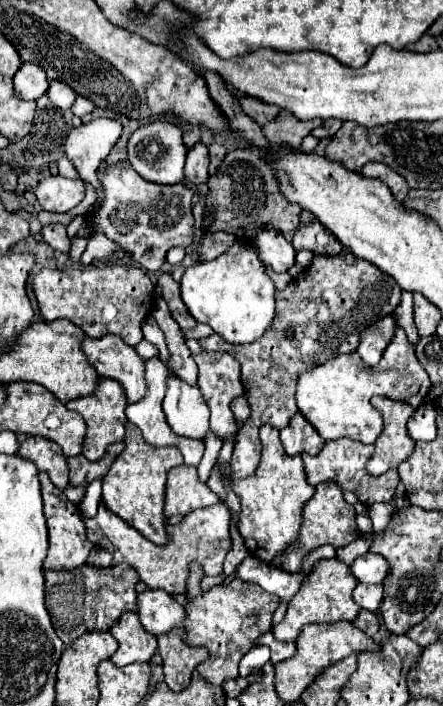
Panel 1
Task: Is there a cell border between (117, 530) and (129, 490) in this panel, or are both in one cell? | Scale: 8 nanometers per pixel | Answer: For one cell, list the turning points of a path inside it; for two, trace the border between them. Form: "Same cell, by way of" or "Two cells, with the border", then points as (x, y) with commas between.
Two cells, with the border (102, 500), (108, 510), (114, 512), (116, 516), (122, 518), (124, 522), (130, 524), (142, 536), (145, 536), (155, 544)

